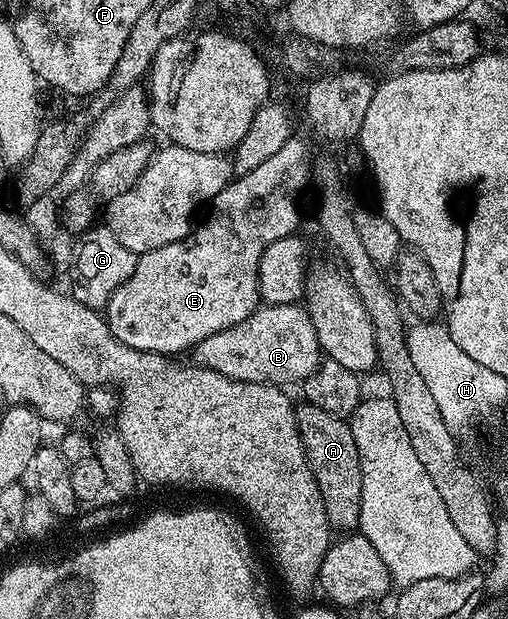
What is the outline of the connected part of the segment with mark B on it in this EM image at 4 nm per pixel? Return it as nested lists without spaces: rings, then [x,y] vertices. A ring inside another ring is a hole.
[[[280,304],[279,306],[263,305],[255,309],[253,314],[240,324],[232,328],[224,328],[196,344],[192,351],[193,361],[199,366],[208,368],[212,372],[220,372],[220,376],[228,376],[234,380],[245,382],[268,382],[272,386],[285,387],[285,382],[301,384],[306,381],[312,372],[316,372],[324,355],[320,344],[316,340],[316,328],[310,319],[310,313],[306,311],[305,305]]]

